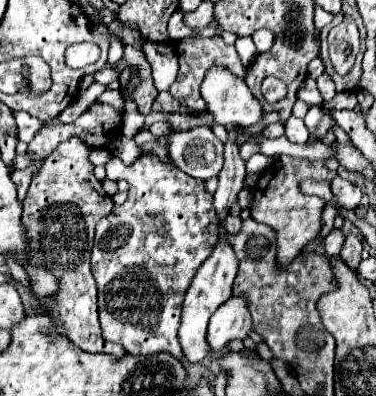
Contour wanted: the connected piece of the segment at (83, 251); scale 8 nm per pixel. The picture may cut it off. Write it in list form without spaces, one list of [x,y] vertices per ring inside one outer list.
[[[70,137],[60,143],[60,147],[56,147],[32,175],[28,195],[22,203],[22,225],[28,239],[26,255],[34,269],[44,269],[56,275],[58,291],[46,297],[44,305],[54,319],[64,325],[66,335],[88,353],[104,351],[112,357],[122,357],[126,351],[120,343],[102,341],[96,281],[90,273],[94,227],[102,217],[110,215],[114,207],[112,199],[102,189],[102,181],[94,177],[94,165],[88,159],[90,151],[92,149],[84,145],[80,137]]]

